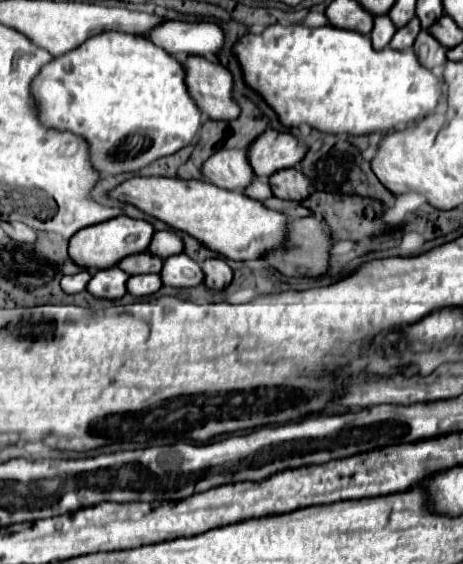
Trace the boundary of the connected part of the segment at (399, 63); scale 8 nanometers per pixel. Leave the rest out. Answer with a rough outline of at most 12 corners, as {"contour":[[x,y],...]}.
{"contour":[[271,25],[233,55],[283,127],[391,131],[435,111],[413,49]]}

